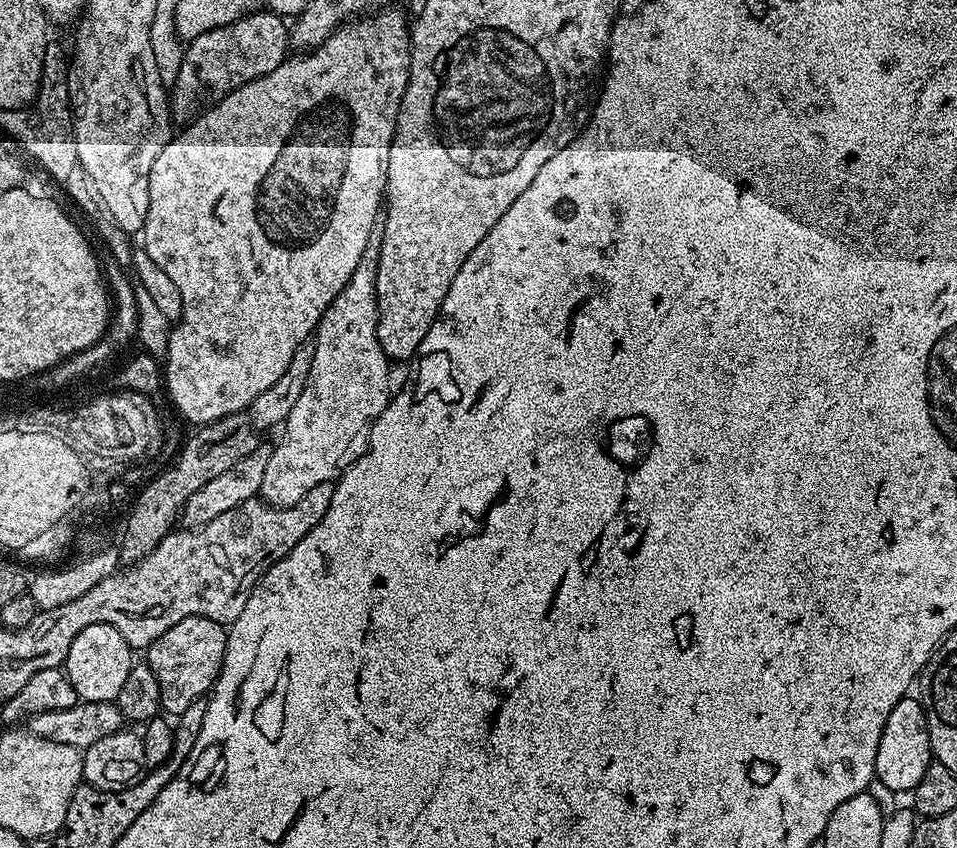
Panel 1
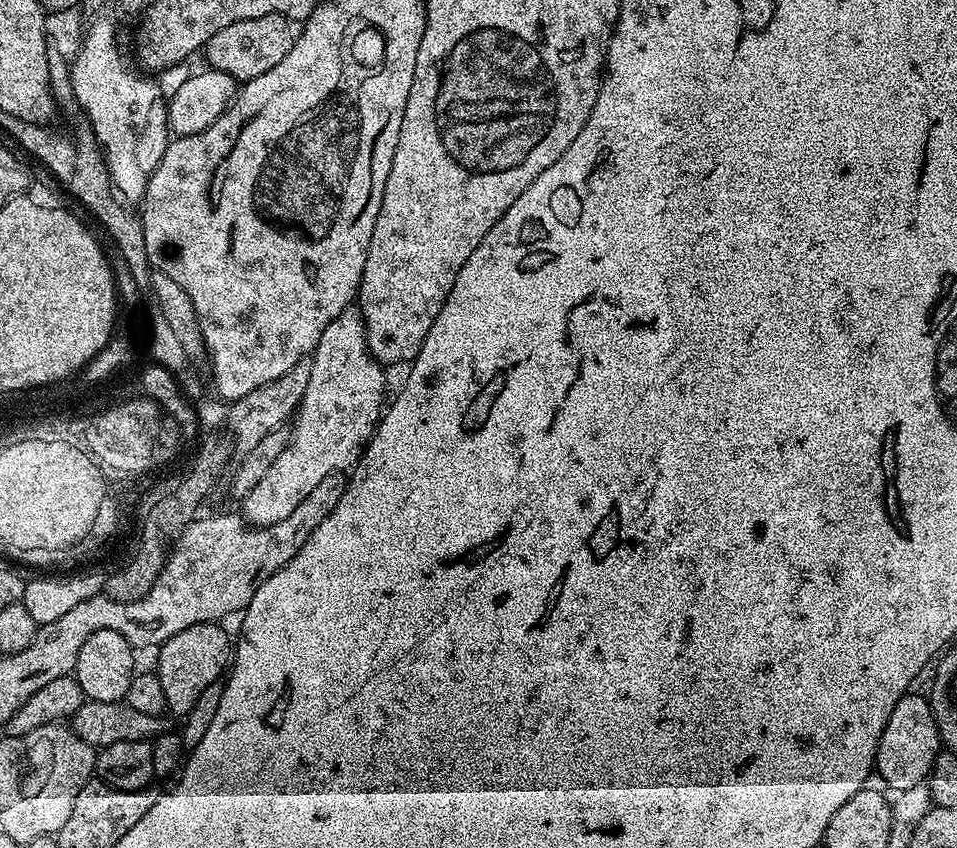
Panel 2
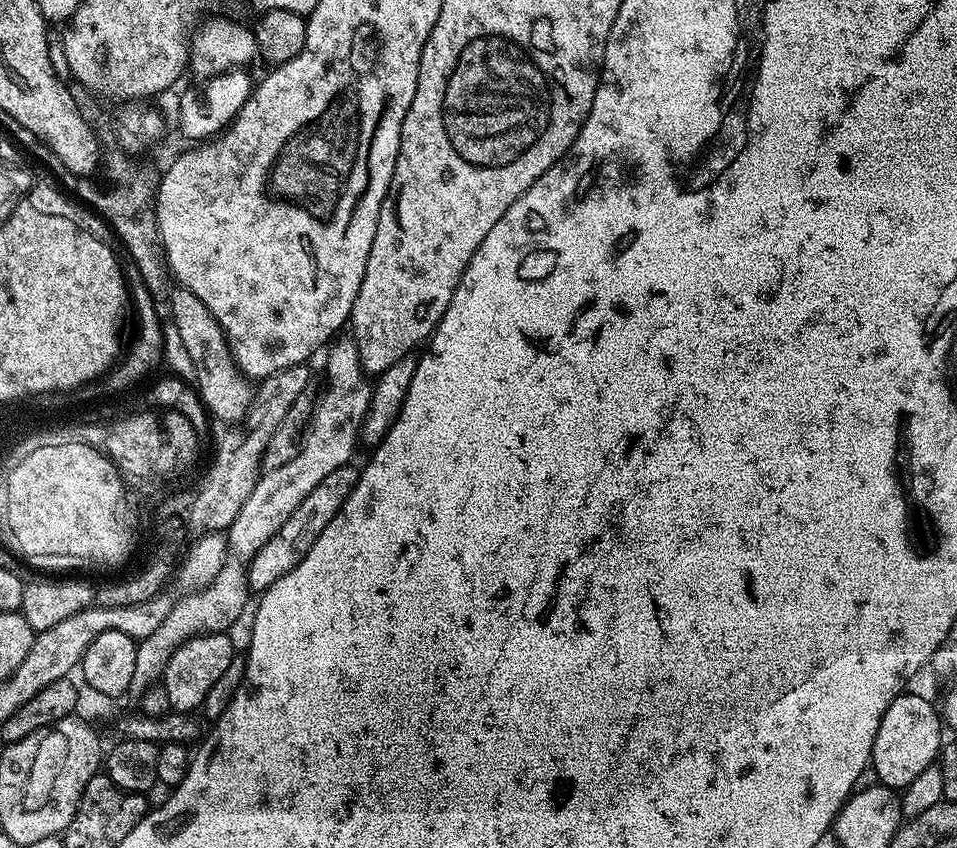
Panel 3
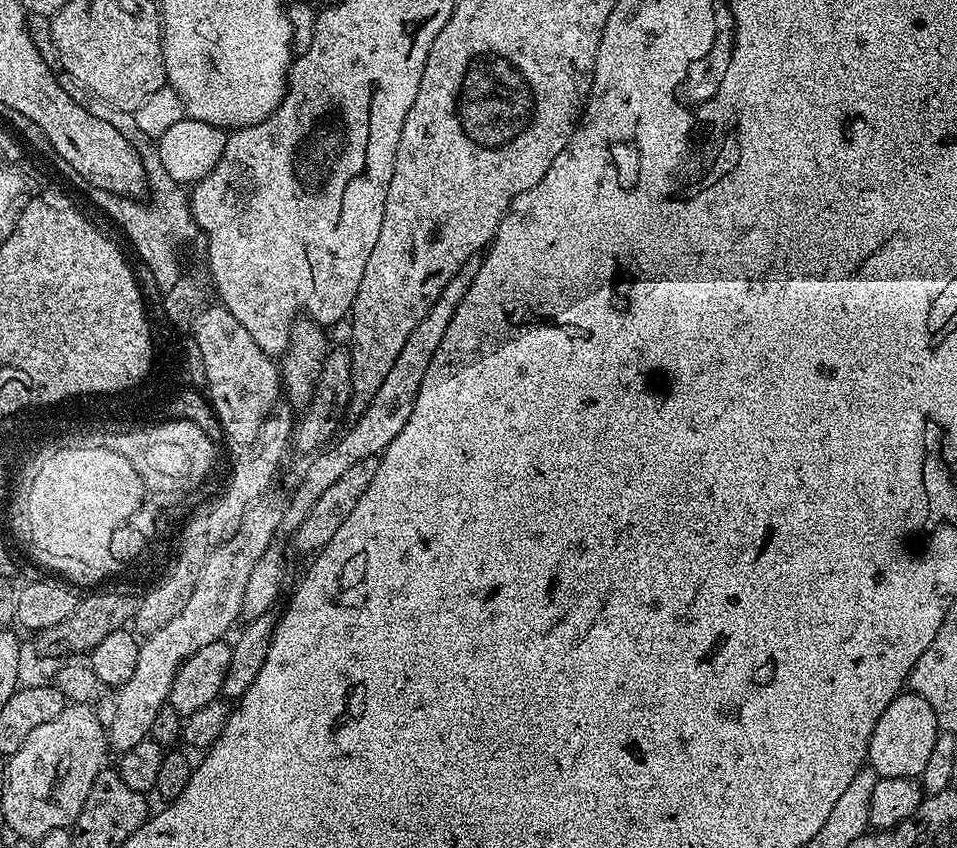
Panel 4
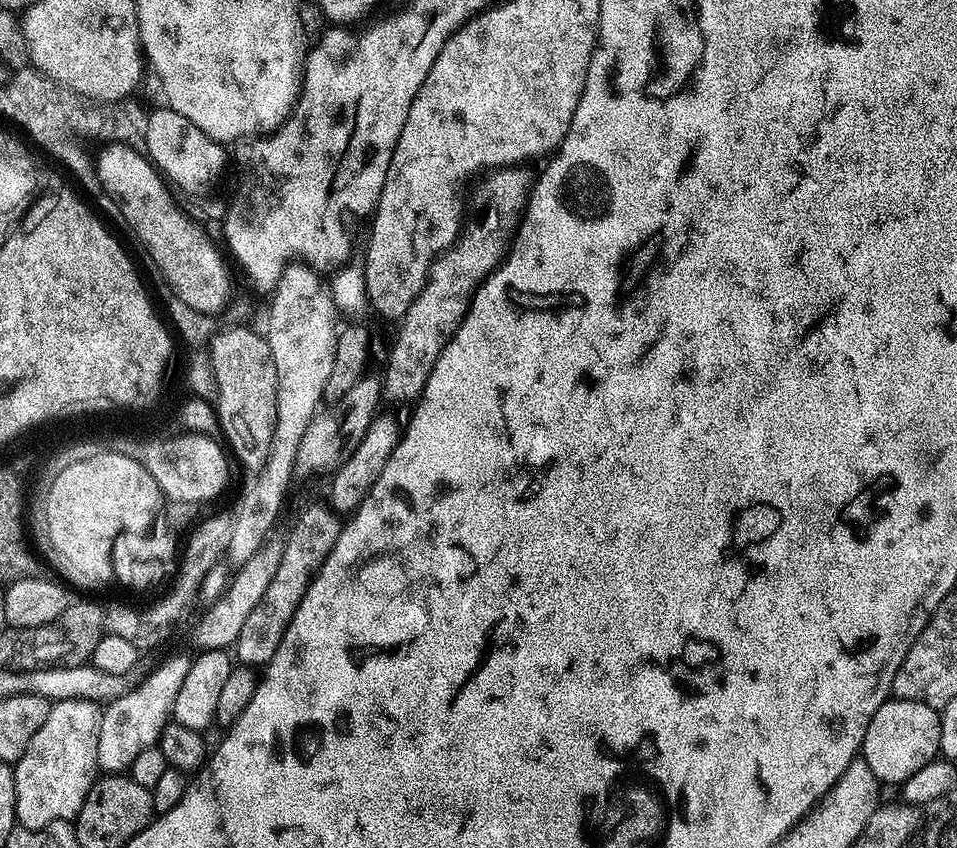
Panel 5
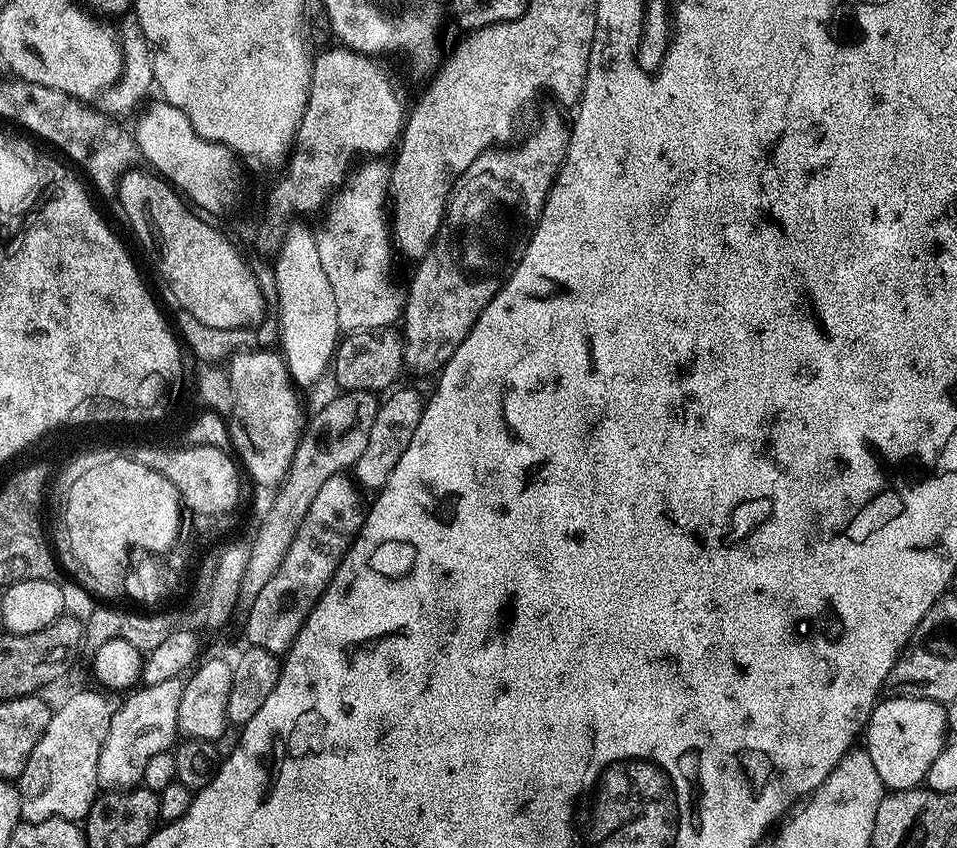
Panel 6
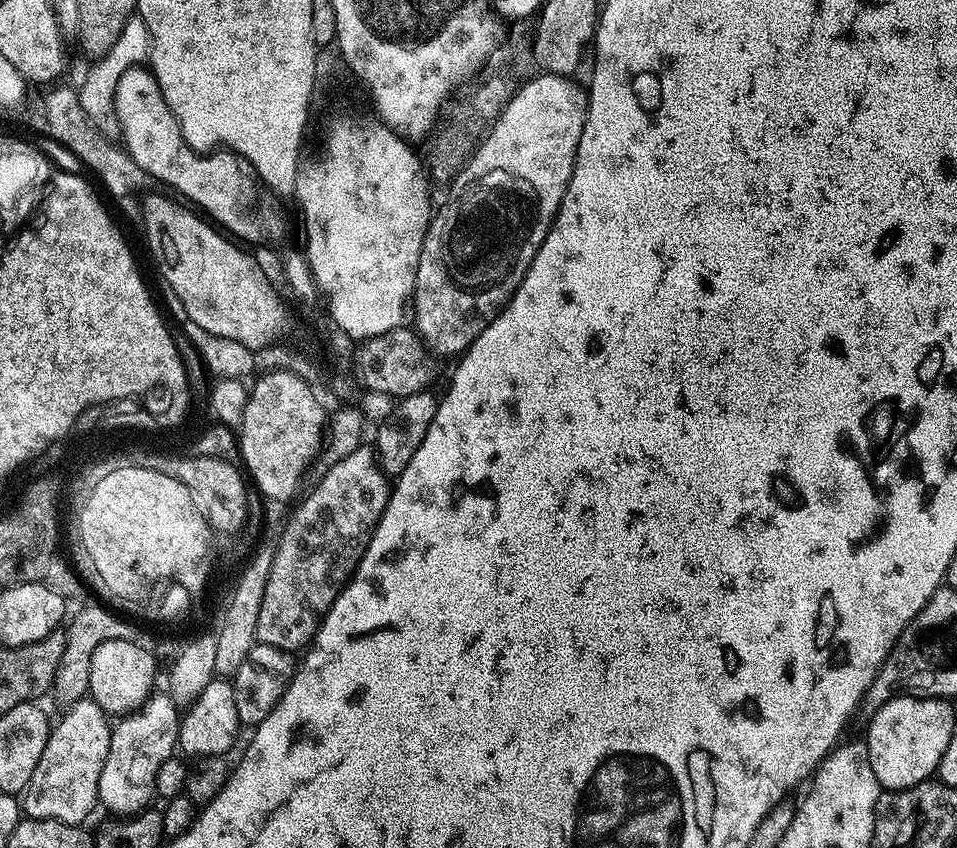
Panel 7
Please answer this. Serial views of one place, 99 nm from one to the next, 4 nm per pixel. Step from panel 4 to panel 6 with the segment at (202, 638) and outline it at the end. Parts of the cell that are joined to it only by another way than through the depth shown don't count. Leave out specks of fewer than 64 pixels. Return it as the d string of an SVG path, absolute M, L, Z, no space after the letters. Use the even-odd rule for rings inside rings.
M179 676L166 678L158 686L140 686L129 691L124 705L117 707L110 718L110 730L106 734L106 742L102 746L102 754L98 754L98 778L104 790L123 790L135 788L146 774L146 762L154 758L154 754L169 751L178 740L178 702L182 702L184 680Z

